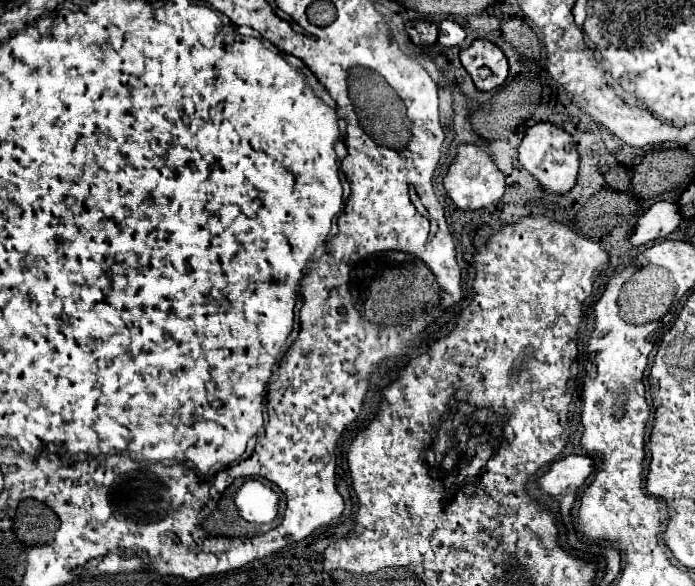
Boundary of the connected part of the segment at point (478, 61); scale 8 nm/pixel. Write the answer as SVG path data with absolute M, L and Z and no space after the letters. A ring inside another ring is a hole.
M474 40L470 48L460 52L460 60L478 90L490 92L502 86L508 78L509 64L506 62L506 56L498 46L490 44L488 40ZM476 66L488 66L492 74L488 78L478 78Z

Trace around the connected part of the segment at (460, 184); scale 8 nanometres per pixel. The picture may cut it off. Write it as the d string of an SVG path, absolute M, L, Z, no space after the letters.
M464 144L458 148L458 154L448 168L448 174L444 176L444 188L452 202L464 210L480 210L486 206L496 204L504 194L504 174L496 168L496 164L490 160L486 152L482 152L478 146Z

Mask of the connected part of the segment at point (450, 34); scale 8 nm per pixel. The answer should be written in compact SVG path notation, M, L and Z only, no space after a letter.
M444 20L442 24L440 24L440 38L438 38L438 42L442 44L442 46L458 46L458 44L462 44L464 42L464 38L466 38L466 32L456 24L456 22L452 22L452 20Z

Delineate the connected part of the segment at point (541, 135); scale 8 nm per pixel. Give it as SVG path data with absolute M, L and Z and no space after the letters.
M540 122L528 128L526 136L518 146L518 160L534 176L534 180L538 182L544 194L566 194L576 182L578 152L572 144L572 138L562 128L556 128L554 124Z

